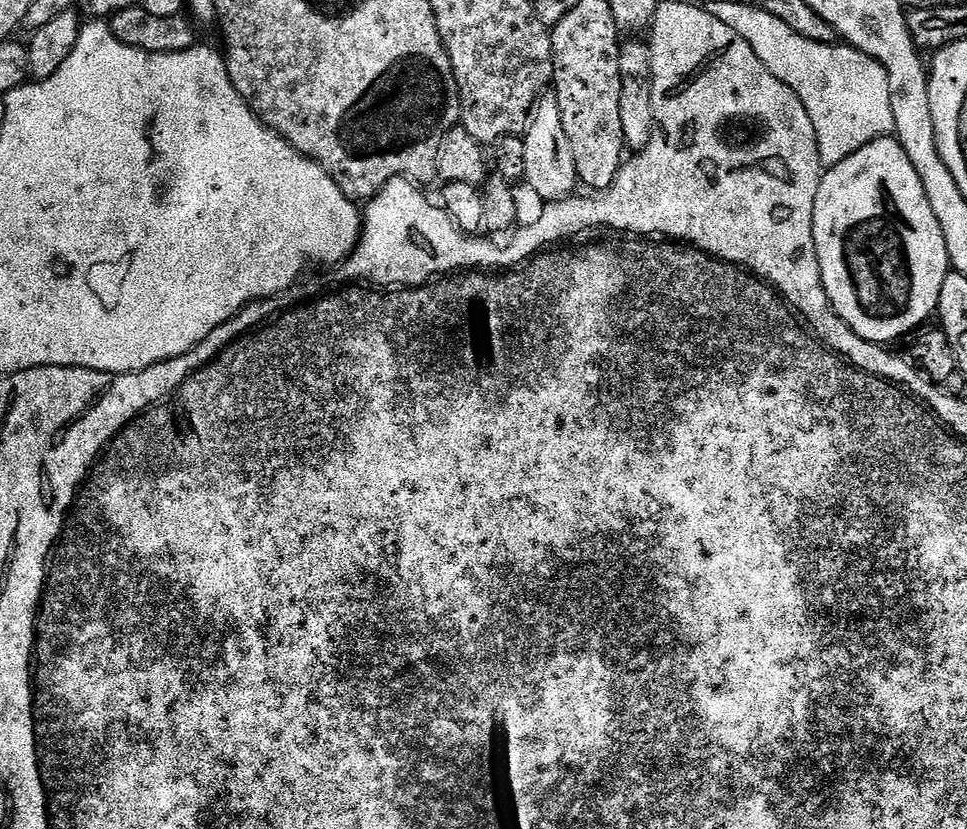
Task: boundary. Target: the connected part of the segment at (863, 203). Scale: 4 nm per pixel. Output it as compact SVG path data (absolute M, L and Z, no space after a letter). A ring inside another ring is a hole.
M880 136L821 175L818 198L814 198L812 233L820 282L828 301L838 318L858 338L888 346L891 340L907 332L915 333L923 320L931 316L933 319L940 307L942 282L946 282L950 271L946 238L942 226L938 226L938 218L934 218L934 210L930 210L930 198L922 190L922 178L918 178L918 170L914 170L899 140Z

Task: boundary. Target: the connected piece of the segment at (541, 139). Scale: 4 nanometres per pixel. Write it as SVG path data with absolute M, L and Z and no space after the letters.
M545 94L536 101L532 109L532 119L522 137L523 156L525 158L524 180L544 202L566 200L578 188L574 150L570 150L570 138L562 127L562 114L558 110L555 95Z

